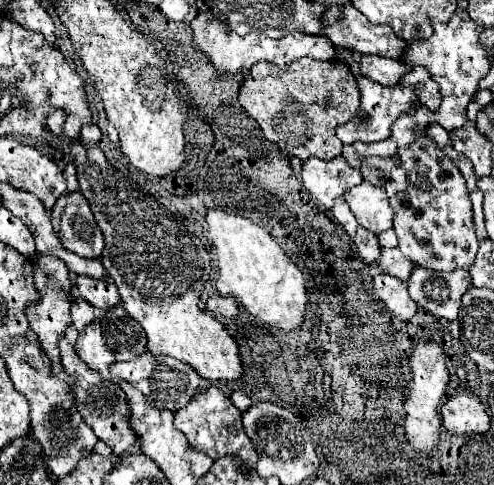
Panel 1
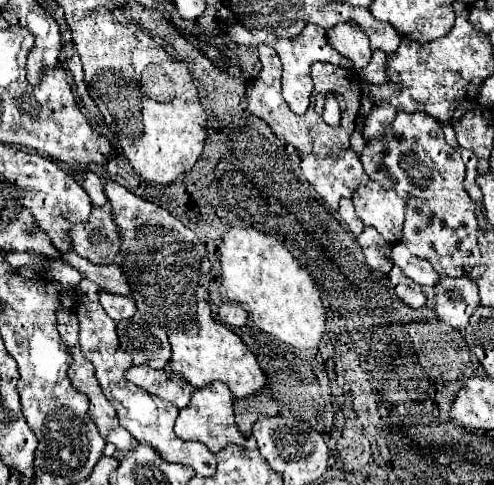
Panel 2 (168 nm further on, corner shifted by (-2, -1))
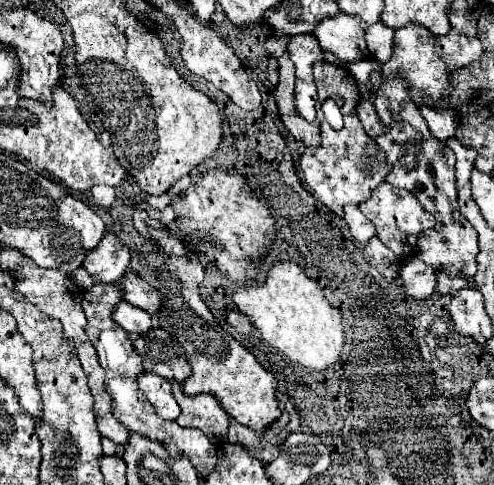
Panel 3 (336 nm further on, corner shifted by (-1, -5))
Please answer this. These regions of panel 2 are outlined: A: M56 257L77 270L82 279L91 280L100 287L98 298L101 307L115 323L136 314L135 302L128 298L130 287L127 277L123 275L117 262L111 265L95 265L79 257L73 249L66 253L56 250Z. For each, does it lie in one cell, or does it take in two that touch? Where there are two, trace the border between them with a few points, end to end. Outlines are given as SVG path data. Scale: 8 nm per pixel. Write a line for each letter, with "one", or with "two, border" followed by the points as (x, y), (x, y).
A: two, border (100, 291), (104, 290), (110, 293), (127, 295)

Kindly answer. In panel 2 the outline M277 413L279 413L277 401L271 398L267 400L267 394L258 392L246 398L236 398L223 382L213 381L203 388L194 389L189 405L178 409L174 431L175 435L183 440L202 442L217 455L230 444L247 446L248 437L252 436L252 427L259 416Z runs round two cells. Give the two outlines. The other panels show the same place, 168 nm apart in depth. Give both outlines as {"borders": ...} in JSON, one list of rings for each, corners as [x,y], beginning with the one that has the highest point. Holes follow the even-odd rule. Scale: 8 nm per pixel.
{"borders":[[[[213,381],[203,388],[194,389],[189,405],[186,408],[178,409],[174,425],[175,435],[183,440],[200,441],[216,455],[230,444],[247,446],[248,436],[245,436],[237,427],[235,399],[236,397],[227,388],[227,385],[220,381]]],[[[260,393],[247,396],[246,398],[236,398],[234,409],[237,427],[245,436],[252,436],[252,427],[261,415],[277,415],[279,405],[277,401],[269,398],[267,394]]]]}

